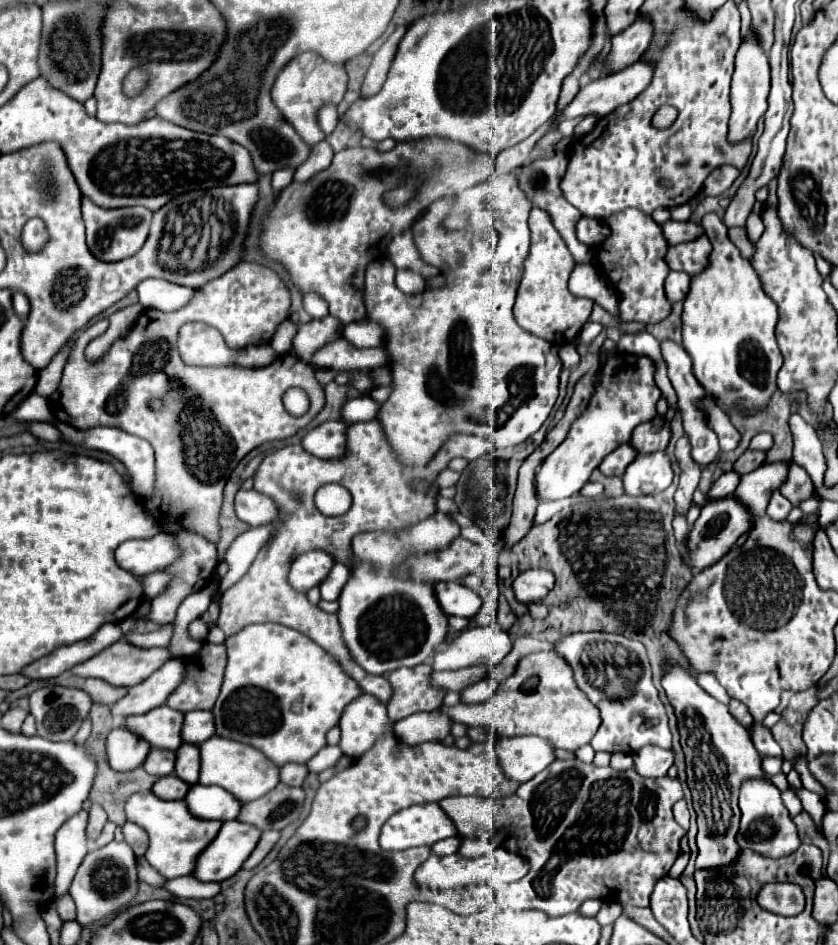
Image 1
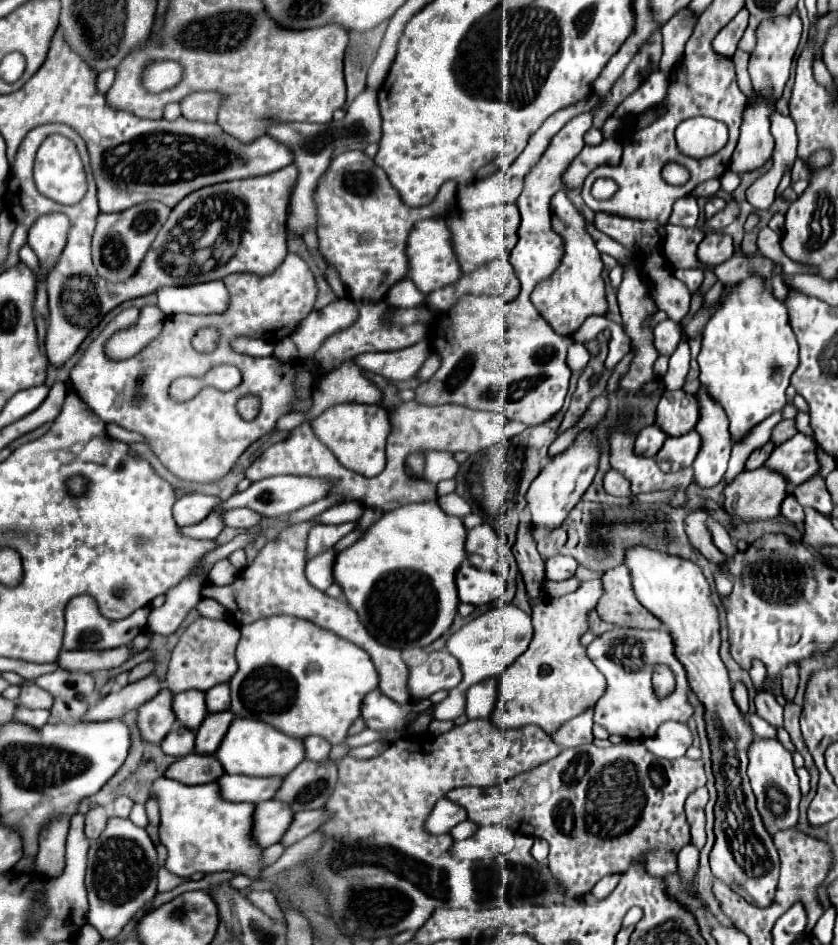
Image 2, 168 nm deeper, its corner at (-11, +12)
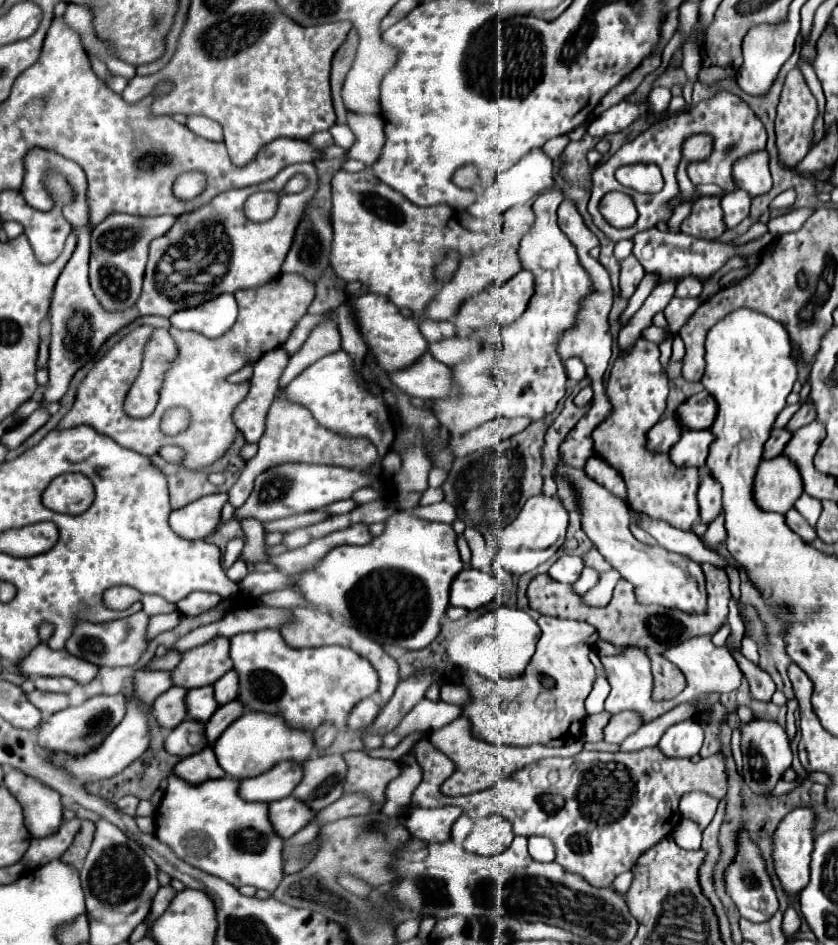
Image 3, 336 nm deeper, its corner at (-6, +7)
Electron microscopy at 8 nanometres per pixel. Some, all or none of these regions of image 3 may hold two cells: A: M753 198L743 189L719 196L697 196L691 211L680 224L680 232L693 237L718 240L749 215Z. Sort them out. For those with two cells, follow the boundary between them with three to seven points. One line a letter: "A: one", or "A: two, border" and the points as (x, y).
A: two, border (721, 196), (720, 205), (723, 218), (729, 229)

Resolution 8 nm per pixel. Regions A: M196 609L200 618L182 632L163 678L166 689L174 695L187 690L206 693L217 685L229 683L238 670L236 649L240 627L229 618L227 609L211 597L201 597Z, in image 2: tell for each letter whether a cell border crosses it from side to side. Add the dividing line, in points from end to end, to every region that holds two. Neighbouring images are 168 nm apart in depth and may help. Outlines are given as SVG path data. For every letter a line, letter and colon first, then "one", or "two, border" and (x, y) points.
A: two, border (200, 617), (204, 616), (213, 619), (228, 618)

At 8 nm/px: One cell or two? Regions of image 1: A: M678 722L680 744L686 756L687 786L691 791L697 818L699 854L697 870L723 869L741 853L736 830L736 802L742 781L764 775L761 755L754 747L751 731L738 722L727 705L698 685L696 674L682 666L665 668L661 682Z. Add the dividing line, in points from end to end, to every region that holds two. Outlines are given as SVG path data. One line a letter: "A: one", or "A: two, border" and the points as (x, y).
A: one

